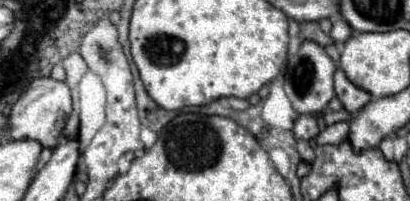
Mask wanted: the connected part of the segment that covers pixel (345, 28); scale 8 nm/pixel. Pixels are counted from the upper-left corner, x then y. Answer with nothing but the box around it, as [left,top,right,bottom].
[330,20,352,44]

